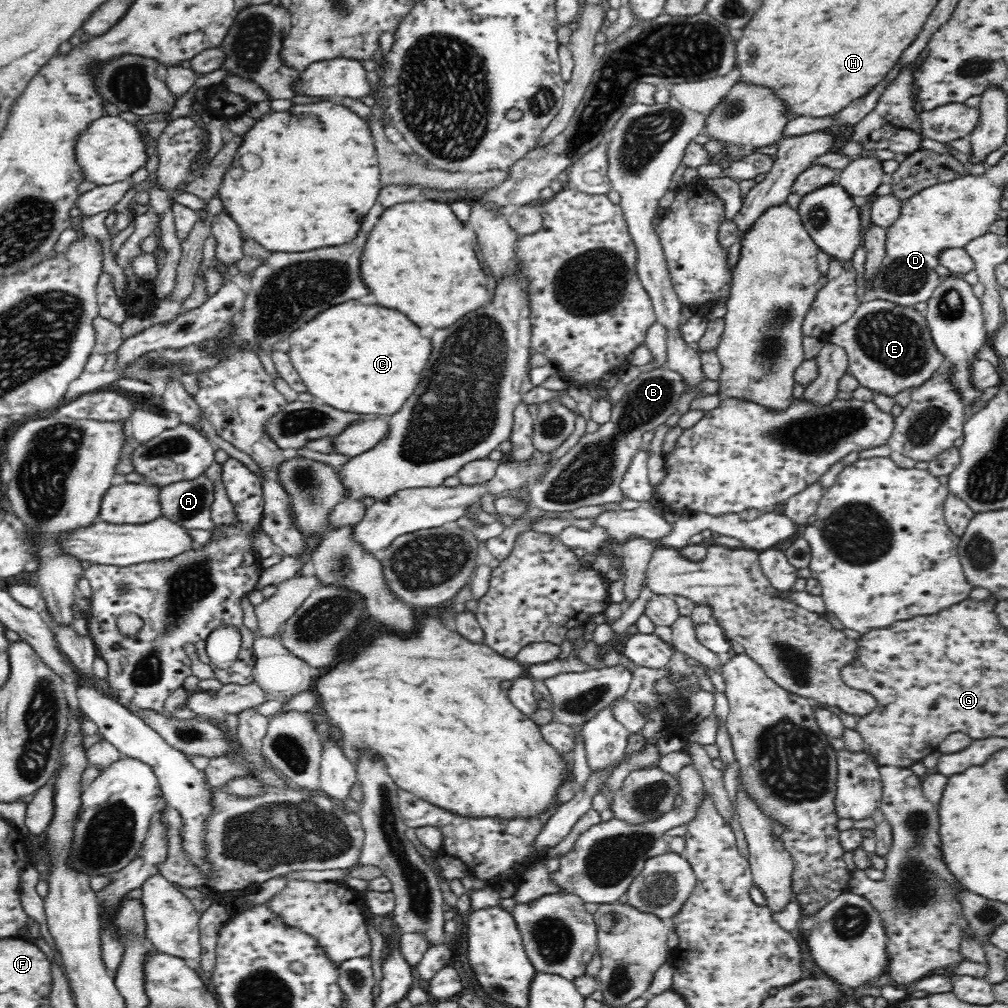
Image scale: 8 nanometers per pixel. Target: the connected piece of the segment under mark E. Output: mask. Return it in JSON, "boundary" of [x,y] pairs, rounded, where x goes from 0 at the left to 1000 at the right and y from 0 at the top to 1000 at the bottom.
{"boundary":[[[871,296],[854,300],[849,310],[833,323],[828,324],[821,331],[818,338],[833,343],[839,348],[841,354],[841,367],[851,376],[854,383],[869,387],[872,391],[889,393],[897,385],[912,384],[933,365],[938,352],[927,342],[926,335],[917,312],[906,304],[895,304],[888,300],[881,300]]]}

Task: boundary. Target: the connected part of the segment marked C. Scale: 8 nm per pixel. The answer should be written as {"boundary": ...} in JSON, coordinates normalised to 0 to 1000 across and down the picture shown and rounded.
{"boundary":[[[347,298],[321,308],[319,312],[315,312],[315,315],[289,329],[285,338],[289,359],[306,383],[306,389],[331,406],[355,412],[395,409],[417,379],[421,363],[429,349],[427,337],[421,335],[417,325],[399,310],[371,302],[363,304],[355,298]]]}

